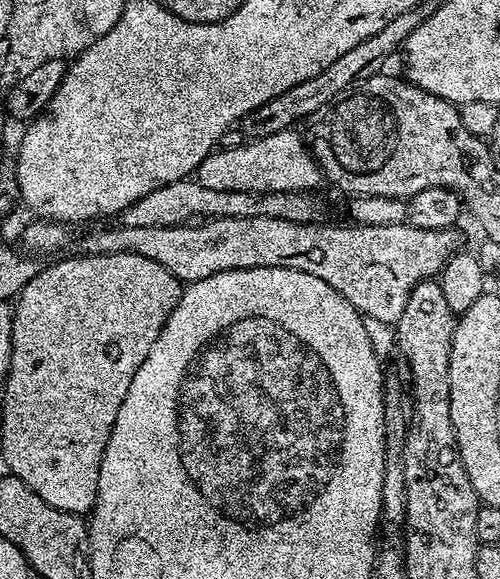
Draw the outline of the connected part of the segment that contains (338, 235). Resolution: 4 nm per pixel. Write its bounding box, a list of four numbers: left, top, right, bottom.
[78,216,461,326]

